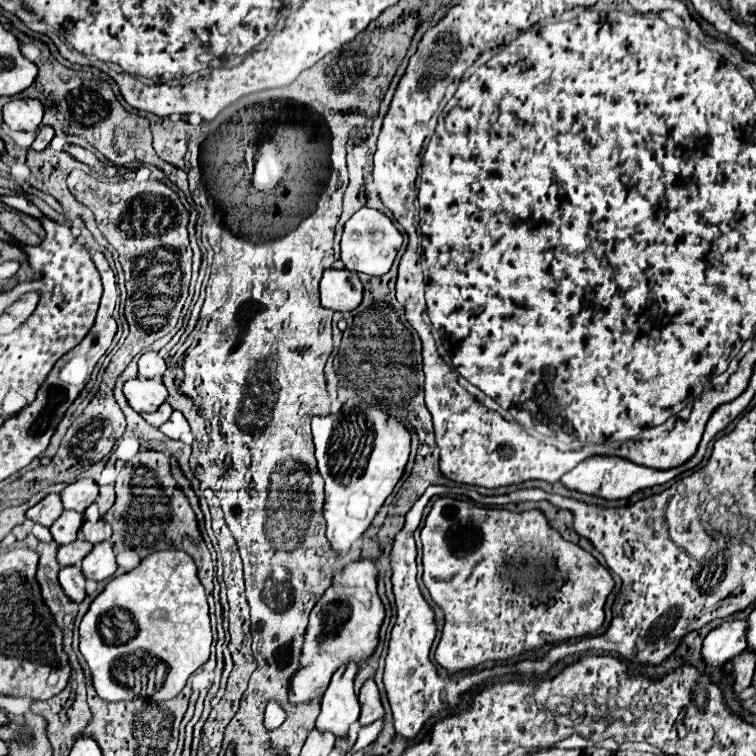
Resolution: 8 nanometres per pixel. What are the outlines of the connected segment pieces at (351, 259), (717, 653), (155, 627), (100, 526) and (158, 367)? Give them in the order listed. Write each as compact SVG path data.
M361 208L345 224L343 238L341 238L341 260L345 268L351 272L383 276L389 272L401 244L403 244L401 232L393 226L393 222L383 212L373 208Z
M729 620L711 630L703 640L701 648L703 662L711 668L721 668L731 658L739 656L739 652L747 648L745 630L747 630L745 620Z
M181 550L151 552L137 568L115 576L105 590L91 602L79 626L79 650L87 660L97 694L107 702L121 700L169 700L175 698L187 678L209 660L213 642L205 588L197 578L191 556Z
M103 518L97 520L97 522L85 520L81 530L85 534L85 540L91 542L91 544L99 544L99 542L105 542L105 540L111 538L111 526Z
M145 352L139 358L139 378L141 380L151 380L151 378L161 378L167 370L165 358L159 352Z

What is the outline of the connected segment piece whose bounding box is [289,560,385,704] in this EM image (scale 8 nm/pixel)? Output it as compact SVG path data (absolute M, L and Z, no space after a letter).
M359 560L347 564L341 576L327 588L323 598L315 604L309 616L305 642L301 650L301 666L291 678L289 702L303 704L321 698L327 690L335 668L355 662L359 668L371 658L379 644L379 628L385 608L377 596L377 568L373 560Z

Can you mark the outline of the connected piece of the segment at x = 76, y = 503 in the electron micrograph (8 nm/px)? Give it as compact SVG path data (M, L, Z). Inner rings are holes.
M83 478L83 480L77 480L77 482L69 484L61 492L61 502L63 502L65 510L75 510L75 512L83 514L85 508L95 502L97 494L99 494L97 482L93 482L89 478Z

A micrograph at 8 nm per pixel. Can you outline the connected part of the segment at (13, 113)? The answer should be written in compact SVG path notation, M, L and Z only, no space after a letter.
M13 98L3 106L3 122L11 130L37 130L43 118L43 104L37 98Z

